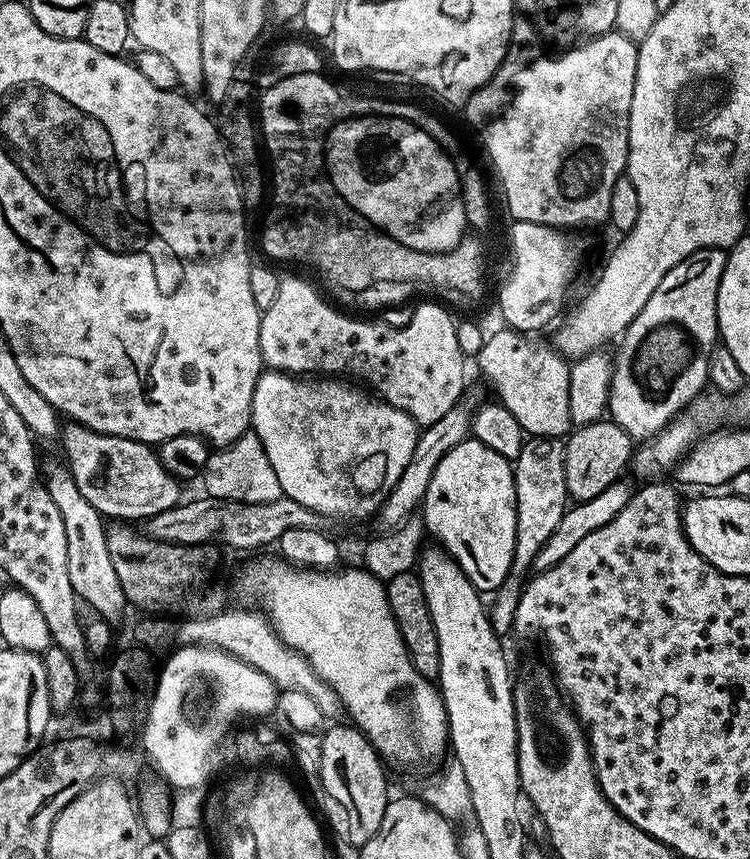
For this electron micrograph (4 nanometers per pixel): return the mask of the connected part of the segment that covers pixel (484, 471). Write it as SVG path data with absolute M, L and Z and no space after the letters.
M466 439L458 446L454 446L454 450L450 450L438 462L438 466L434 470L434 478L430 478L430 486L424 495L422 505L422 515L424 517L424 526L429 537L436 539L433 541L439 542L444 551L449 552L458 562L458 566L466 574L466 578L470 578L470 582L477 588L481 594L492 594L496 591L503 580L508 576L511 570L511 560L514 558L515 546L515 474L513 465L506 458L502 458L502 454L494 454L494 450L490 450L490 446L482 446L482 442L474 439Z

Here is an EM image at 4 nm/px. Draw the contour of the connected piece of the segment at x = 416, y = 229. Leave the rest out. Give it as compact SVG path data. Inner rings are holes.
M357 116L350 120L341 120L326 136L326 172L333 186L338 190L338 194L351 208L357 208L371 224L375 224L380 231L387 232L402 246L419 252L450 252L465 239L466 223L463 202L458 195L460 176L456 173L456 168L447 152L434 142L434 138L430 138L430 134L426 134L418 125L412 124L409 120L399 120L397 116Z

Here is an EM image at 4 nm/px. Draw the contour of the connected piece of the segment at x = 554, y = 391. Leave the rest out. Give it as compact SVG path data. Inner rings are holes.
M503 330L487 337L478 357L480 372L492 383L496 391L495 399L518 418L518 426L529 437L559 437L564 438L573 431L574 425L570 416L570 374L569 361L556 351L551 343L543 344L536 340L535 335L517 332L515 330Z

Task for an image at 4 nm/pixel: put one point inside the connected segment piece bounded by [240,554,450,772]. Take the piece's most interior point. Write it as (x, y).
(341, 622)

